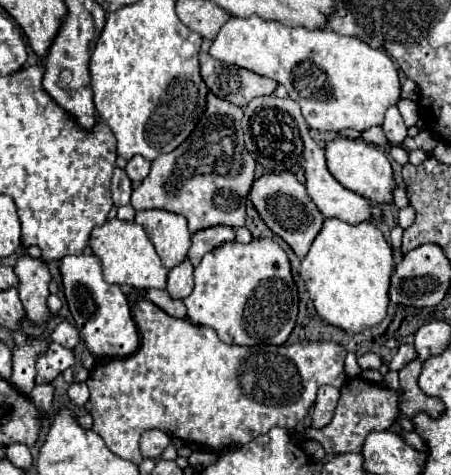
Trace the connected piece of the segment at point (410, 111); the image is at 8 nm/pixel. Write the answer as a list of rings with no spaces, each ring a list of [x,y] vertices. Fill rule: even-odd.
[[[401,99],[399,103],[397,103],[397,107],[399,107],[399,111],[401,111],[401,115],[403,115],[403,121],[405,121],[405,125],[407,127],[413,127],[415,123],[417,123],[417,105],[413,103],[413,101],[409,101],[409,99]]]

